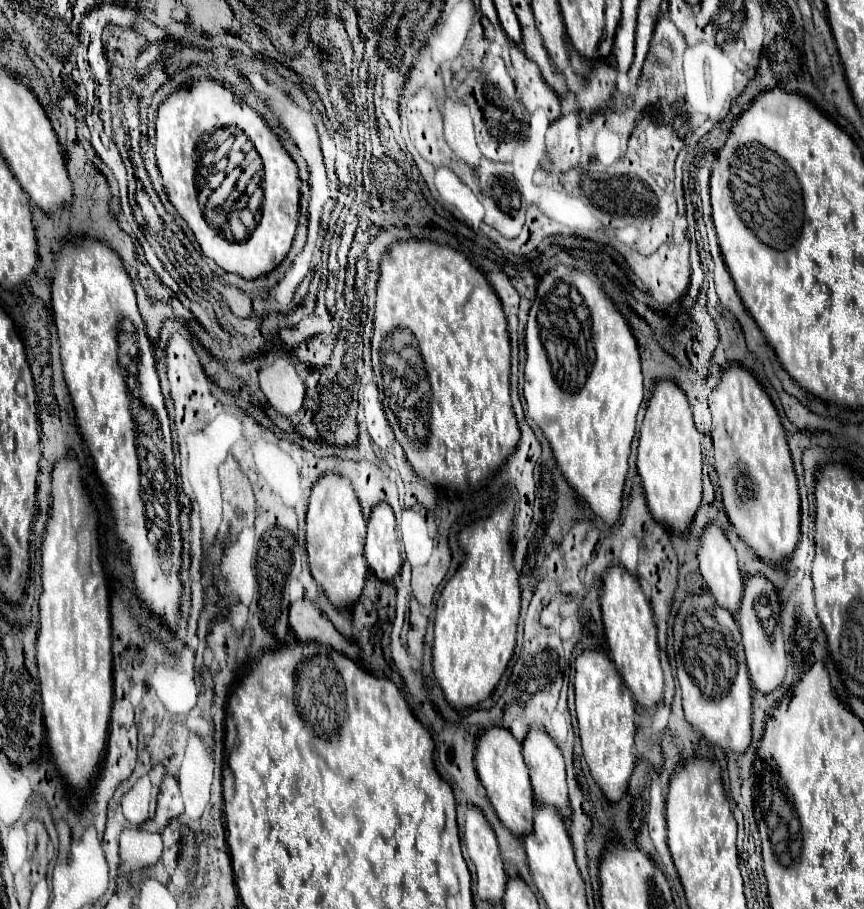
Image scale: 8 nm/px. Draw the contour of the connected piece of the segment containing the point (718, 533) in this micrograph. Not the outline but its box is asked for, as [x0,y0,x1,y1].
[698,523,744,613]

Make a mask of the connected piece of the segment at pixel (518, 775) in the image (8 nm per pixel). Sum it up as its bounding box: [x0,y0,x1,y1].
[474,725,534,835]

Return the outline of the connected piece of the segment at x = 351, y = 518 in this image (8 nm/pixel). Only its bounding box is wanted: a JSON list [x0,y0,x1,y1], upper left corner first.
[306,475,368,607]

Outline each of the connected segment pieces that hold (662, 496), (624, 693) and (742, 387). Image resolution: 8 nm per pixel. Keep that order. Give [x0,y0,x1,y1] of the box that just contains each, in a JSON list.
[[638,381,702,531],[576,647,636,803],[708,363,800,563]]

